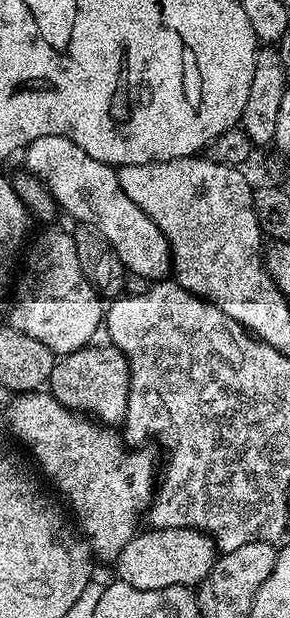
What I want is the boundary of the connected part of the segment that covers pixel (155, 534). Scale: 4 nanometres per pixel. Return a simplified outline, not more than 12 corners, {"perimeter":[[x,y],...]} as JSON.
{"perimeter":[[197,528],[140,531],[113,568],[137,590],[198,585],[217,559]]}

